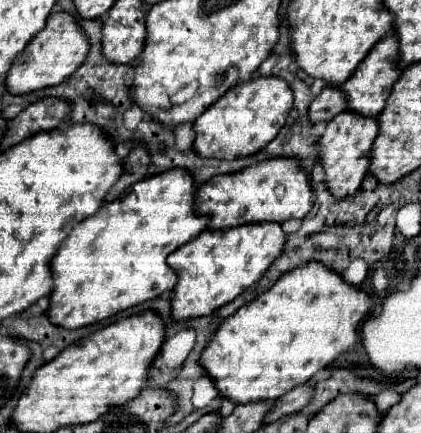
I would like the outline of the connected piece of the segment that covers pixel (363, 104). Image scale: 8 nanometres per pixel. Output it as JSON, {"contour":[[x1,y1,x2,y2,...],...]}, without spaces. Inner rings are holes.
{"contour":[[394,34,382,38,370,52,368,56,356,66,352,76,340,86,340,92,346,98,346,110,356,112,360,116,378,116,392,92,394,80,398,80,400,72,394,72,390,64,394,64,394,52,398,52,398,44,394,44]]}

